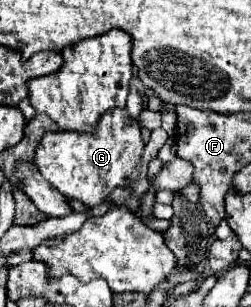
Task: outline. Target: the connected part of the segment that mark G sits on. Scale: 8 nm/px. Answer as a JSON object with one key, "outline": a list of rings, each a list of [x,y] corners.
{"outline":[[[109,109],[101,117],[95,133],[47,133],[35,151],[35,165],[59,193],[77,199],[87,207],[95,207],[103,203],[115,187],[135,179],[141,155],[143,139],[139,123],[129,117],[127,109]]]}

